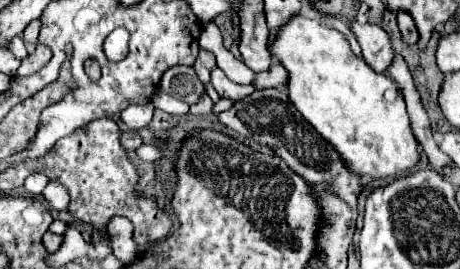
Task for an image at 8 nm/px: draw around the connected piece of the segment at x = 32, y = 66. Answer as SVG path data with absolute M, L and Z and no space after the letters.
M38 44L38 46L22 60L22 64L20 64L20 68L18 68L18 74L20 74L20 76L30 76L30 74L38 72L42 66L46 66L46 62L50 60L50 56L52 56L50 48L44 46L44 44Z

